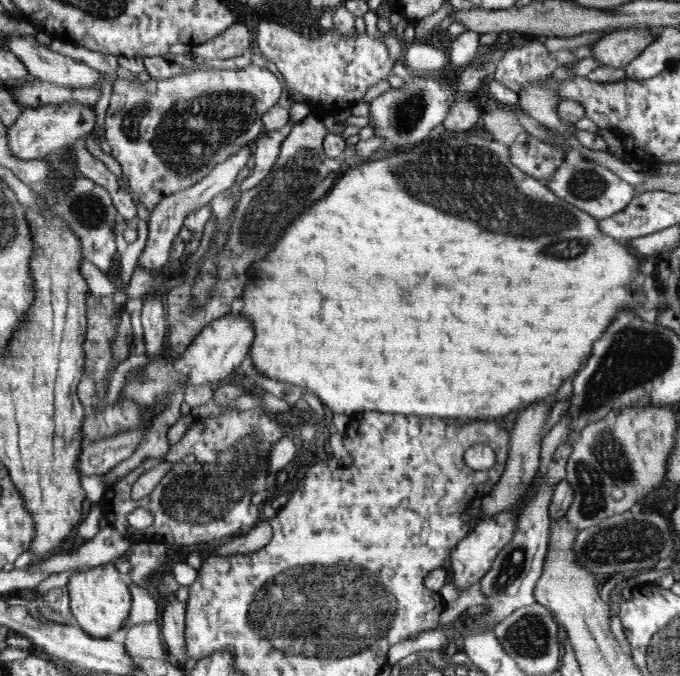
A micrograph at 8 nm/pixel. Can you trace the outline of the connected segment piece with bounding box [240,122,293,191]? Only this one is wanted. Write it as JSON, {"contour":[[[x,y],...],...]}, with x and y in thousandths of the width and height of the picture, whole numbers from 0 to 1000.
{"contour":[[[424,180],[413,191],[393,194],[375,210],[375,247],[368,253],[365,262],[353,266],[353,281],[363,283],[378,277],[403,249],[409,231],[412,231],[412,216],[418,206],[426,198],[431,183]]]}

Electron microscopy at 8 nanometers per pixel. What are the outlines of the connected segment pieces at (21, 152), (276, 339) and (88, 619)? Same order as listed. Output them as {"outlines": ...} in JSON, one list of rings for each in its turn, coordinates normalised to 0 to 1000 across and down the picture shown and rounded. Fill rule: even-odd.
{"outlines":[[[[91,151],[51,161],[35,161],[12,192],[12,219],[29,237],[66,234],[85,222],[119,213],[138,192],[141,157],[124,157],[118,151]]],[[[681,200],[681,204],[650,207],[635,201],[601,219],[562,225],[556,235],[506,253],[485,287],[450,308],[429,334],[418,340],[397,376],[371,389],[368,396],[374,399],[354,438],[359,453],[353,460],[374,482],[374,494],[379,494],[379,500],[374,500],[374,512],[368,510],[365,528],[374,547],[385,556],[459,577],[494,612],[553,607],[571,612],[635,612],[647,618],[682,615],[725,623],[756,607],[771,605],[779,595],[788,596],[812,586],[824,568],[853,544],[859,527],[868,524],[871,509],[885,497],[915,453],[929,456],[950,476],[965,476],[971,435],[959,408],[941,401],[946,383],[918,357],[885,346],[876,322],[821,293],[803,272],[756,246],[750,214],[703,201],[684,204]],[[747,334],[759,334],[753,337],[753,346],[747,346]]],[[[156,833],[147,837],[124,842],[121,846],[109,845],[103,849],[99,861],[103,885],[103,899],[116,928],[138,944],[162,945],[169,944],[172,936],[185,923],[185,914],[191,911],[191,876],[185,864],[176,858],[176,846],[166,833]]]]}

